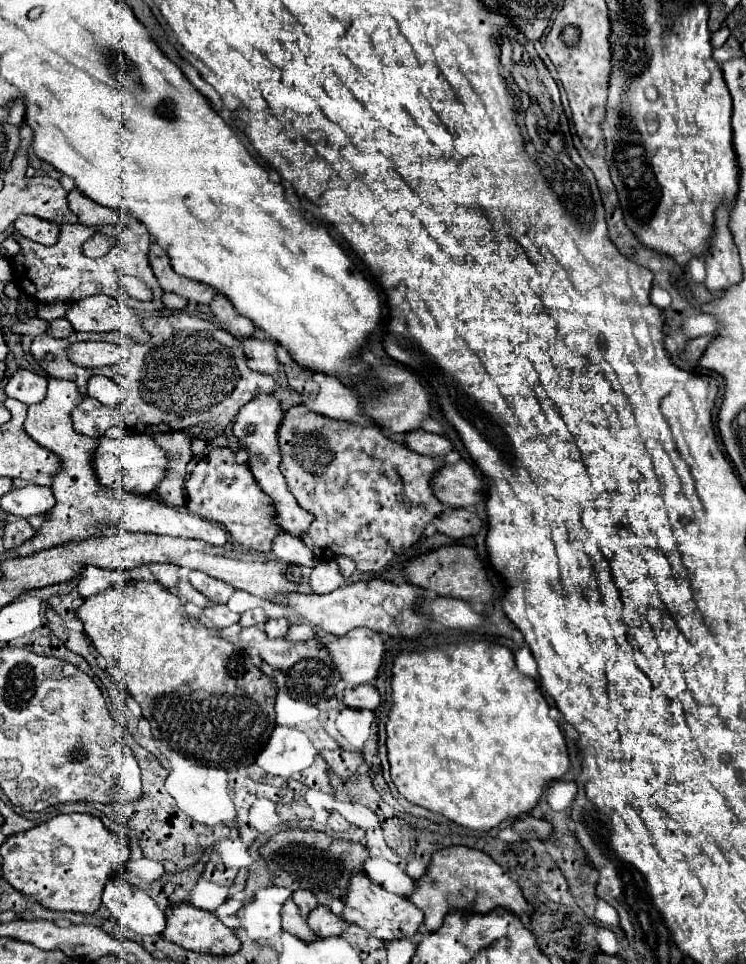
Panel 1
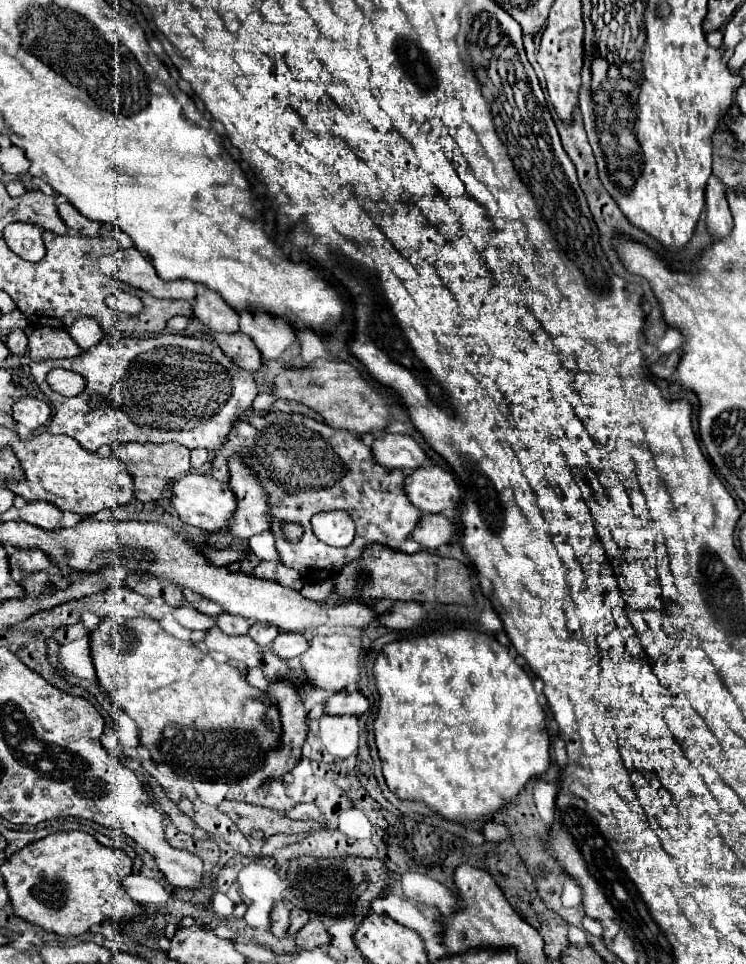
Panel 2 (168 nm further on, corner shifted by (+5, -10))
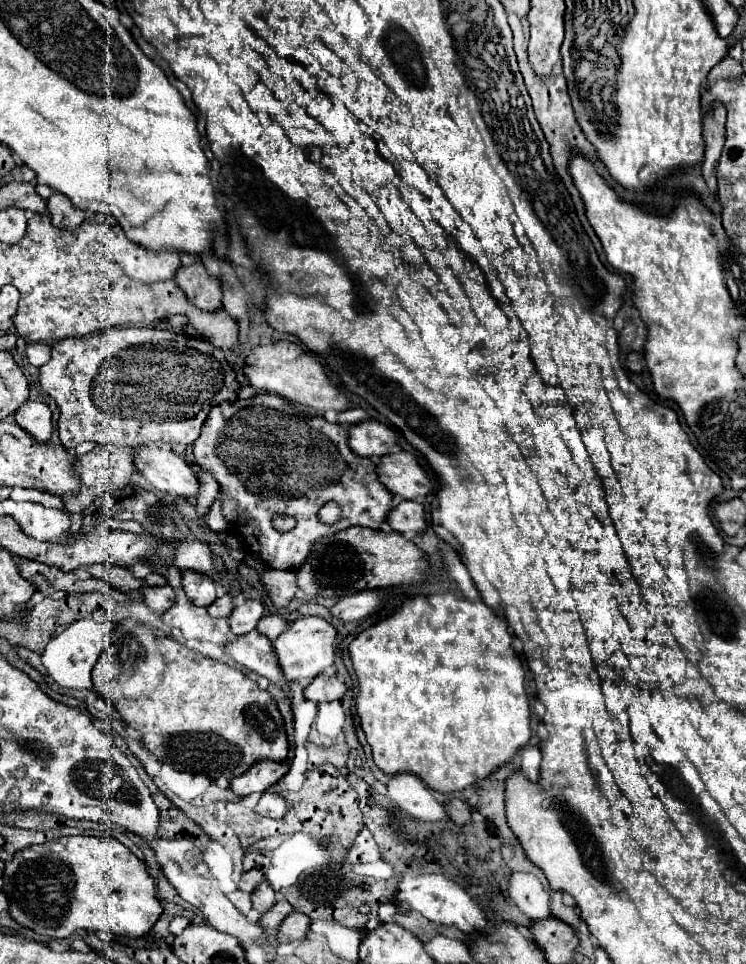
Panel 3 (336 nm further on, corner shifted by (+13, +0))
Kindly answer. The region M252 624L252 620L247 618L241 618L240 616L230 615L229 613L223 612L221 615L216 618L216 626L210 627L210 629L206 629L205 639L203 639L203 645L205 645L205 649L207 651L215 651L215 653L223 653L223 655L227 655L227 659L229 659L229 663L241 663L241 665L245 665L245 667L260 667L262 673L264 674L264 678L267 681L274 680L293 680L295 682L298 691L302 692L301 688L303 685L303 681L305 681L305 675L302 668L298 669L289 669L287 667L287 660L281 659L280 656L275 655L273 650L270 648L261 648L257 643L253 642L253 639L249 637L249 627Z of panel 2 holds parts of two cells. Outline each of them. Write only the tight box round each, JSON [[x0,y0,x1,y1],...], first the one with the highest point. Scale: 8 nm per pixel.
[[216,612,252,635],[203,626,305,691]]

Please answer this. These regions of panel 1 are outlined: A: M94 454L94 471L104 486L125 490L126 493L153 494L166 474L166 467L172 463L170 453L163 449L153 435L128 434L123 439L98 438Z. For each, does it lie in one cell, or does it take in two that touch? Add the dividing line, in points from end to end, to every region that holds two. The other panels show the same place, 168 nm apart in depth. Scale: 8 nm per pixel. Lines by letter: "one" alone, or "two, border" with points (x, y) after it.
A: one

